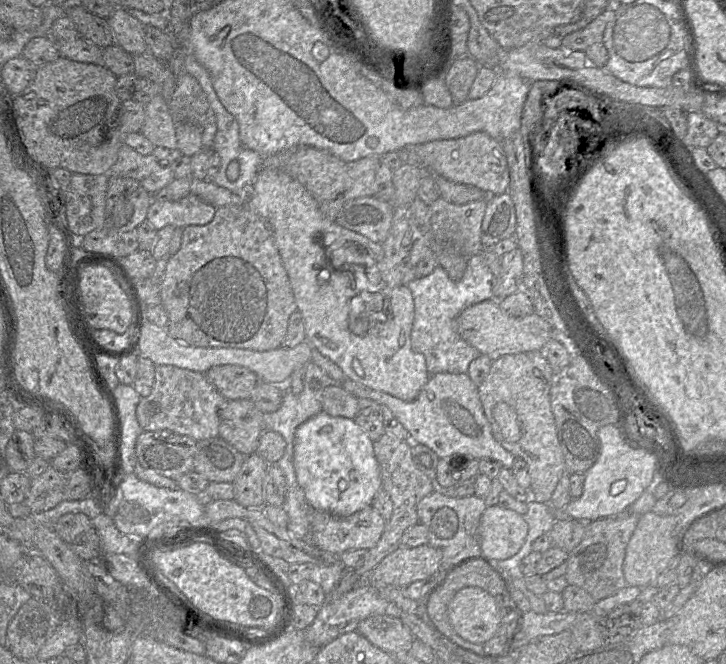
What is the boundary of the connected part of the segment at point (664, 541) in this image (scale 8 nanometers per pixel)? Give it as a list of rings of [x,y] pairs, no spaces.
[[[649,511],[640,516],[639,522],[626,548],[623,574],[628,586],[644,588],[654,586],[658,576],[673,566],[677,560],[675,545],[676,517],[673,513],[658,515]]]

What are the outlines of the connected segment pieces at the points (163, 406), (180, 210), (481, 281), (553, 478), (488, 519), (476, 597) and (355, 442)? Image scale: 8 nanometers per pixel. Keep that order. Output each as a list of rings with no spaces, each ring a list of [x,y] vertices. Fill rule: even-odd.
[[[156,365],[151,392],[140,398],[136,418],[143,431],[170,431],[198,442],[218,437],[219,414],[227,401],[232,400],[225,400],[205,373],[172,365]]]
[[[193,194],[177,201],[153,199],[146,214],[146,221],[156,230],[165,226],[184,228],[206,225],[215,215],[216,207]]]
[[[483,254],[468,258],[466,271],[458,281],[451,280],[446,271],[437,265],[432,273],[413,279],[407,286],[414,298],[411,346],[414,352],[425,357],[429,375],[442,372],[467,373],[470,363],[480,353],[459,335],[456,330],[456,318],[465,308],[494,299],[492,273]]]
[[[540,351],[503,355],[492,360],[487,377],[477,387],[489,424],[495,423],[492,409],[497,403],[505,402],[514,408],[521,422],[522,437],[512,443],[504,440],[503,448],[527,464],[531,498],[541,503],[550,503],[560,478],[566,473],[563,450],[550,404],[553,374],[551,365]]]
[[[498,504],[487,506],[479,524],[481,554],[492,560],[511,558],[523,546],[527,533],[523,515]]]
[[[478,587],[463,588],[448,605],[448,620],[465,641],[473,644],[486,642],[498,627],[494,598]]]
[[[322,411],[296,430],[294,469],[309,506],[341,517],[372,507],[374,497],[382,489],[373,441],[353,419],[333,417]]]

